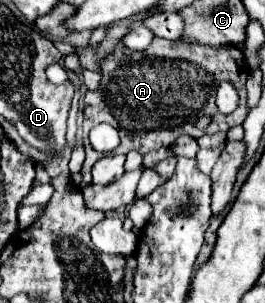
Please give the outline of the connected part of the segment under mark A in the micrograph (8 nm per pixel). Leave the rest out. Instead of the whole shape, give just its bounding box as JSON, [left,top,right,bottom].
[82,38,248,186]

